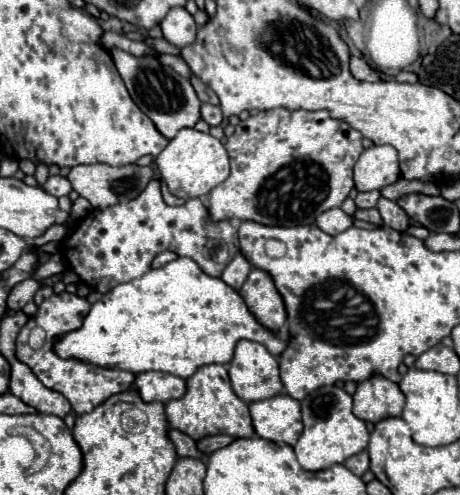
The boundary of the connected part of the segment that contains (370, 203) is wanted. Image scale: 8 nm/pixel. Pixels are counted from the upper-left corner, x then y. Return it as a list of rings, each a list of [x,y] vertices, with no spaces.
[[[372,190],[372,192],[360,192],[354,202],[358,208],[376,208],[376,202],[380,198],[380,192],[378,190]]]

